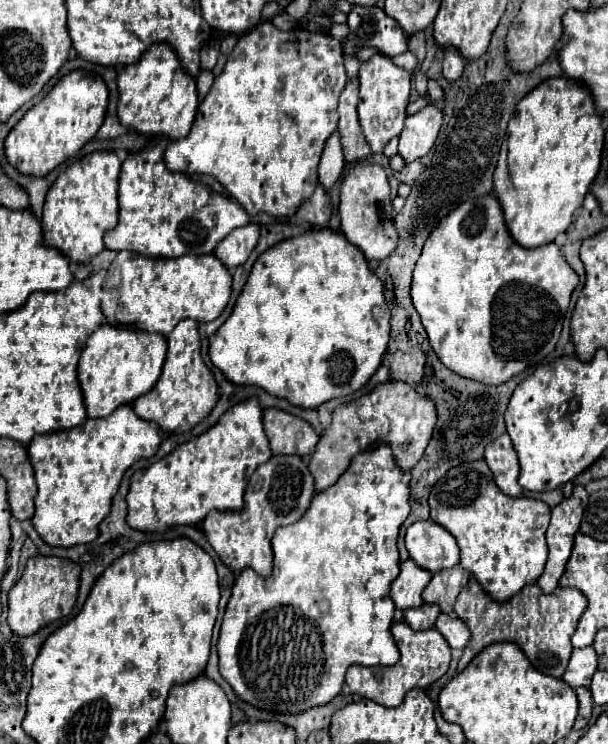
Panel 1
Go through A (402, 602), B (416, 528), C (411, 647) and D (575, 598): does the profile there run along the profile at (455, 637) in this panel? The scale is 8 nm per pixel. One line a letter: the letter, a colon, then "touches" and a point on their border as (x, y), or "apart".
A: apart
B: apart
C: touches (445, 638)
D: touches (467, 628)

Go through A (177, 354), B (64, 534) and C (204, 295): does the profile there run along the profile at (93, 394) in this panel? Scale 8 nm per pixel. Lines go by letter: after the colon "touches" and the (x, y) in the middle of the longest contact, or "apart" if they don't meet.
A: touches (159, 375)
B: touches (111, 413)
C: touches (135, 328)

